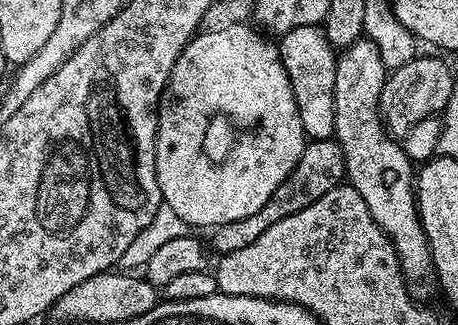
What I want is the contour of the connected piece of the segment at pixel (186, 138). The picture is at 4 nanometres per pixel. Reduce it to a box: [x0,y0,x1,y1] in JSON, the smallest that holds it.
[156,24,308,227]

